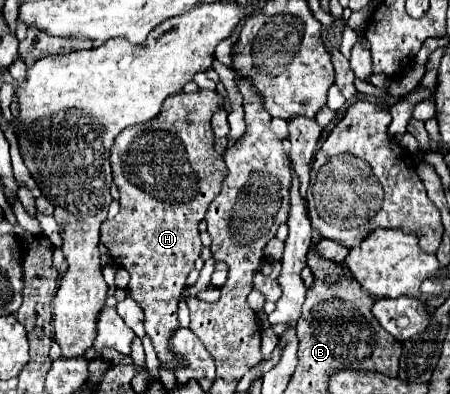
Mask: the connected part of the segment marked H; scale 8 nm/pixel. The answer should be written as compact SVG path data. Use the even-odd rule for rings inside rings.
M205 89L191 95L171 95L171 99L163 103L163 111L155 119L139 123L135 127L127 127L127 131L123 131L115 139L109 155L113 181L121 193L121 211L115 215L115 219L107 219L101 225L101 243L109 249L113 261L129 271L129 291L145 313L145 333L155 347L161 367L173 371L179 367L179 361L169 347L169 339L179 329L177 305L185 287L185 279L195 267L195 261L199 259L203 249L199 239L199 223L205 219L209 203L219 195L221 183L227 177L227 165L223 161L223 155L219 155L213 147L215 135L211 129L211 117L221 109L223 103L225 101L217 91Z

